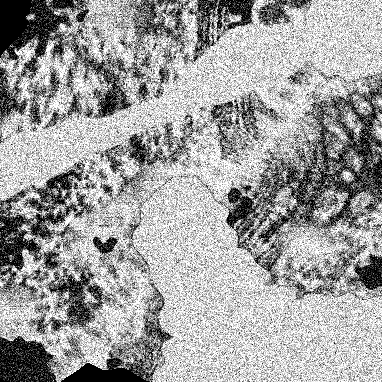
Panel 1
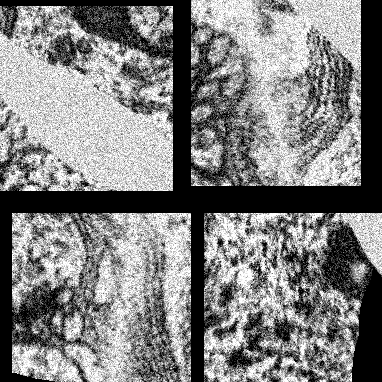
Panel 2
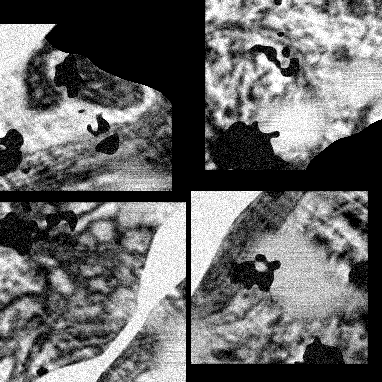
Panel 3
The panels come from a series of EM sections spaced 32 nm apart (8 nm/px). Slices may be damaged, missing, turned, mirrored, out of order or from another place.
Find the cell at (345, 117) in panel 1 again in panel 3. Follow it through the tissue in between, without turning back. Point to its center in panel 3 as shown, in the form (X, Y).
(134, 239)

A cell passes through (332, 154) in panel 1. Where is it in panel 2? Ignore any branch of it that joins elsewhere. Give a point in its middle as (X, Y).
(231, 86)

